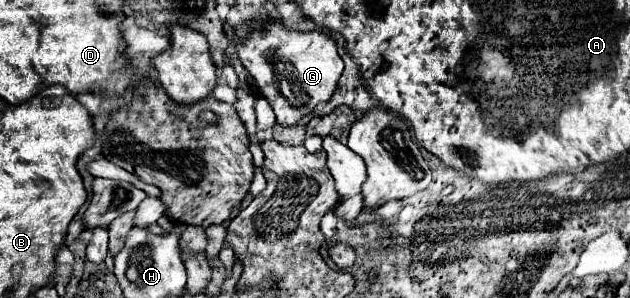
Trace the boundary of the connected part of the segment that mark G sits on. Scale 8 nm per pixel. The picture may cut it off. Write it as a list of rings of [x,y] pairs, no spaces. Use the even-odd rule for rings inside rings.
[[[271,25],[265,33],[255,31],[247,43],[231,45],[227,55],[231,53],[235,53],[253,75],[261,95],[271,103],[281,125],[297,125],[303,115],[309,115],[315,109],[317,103],[329,101],[343,71],[343,61],[331,37],[319,31],[287,31],[283,25]]]

